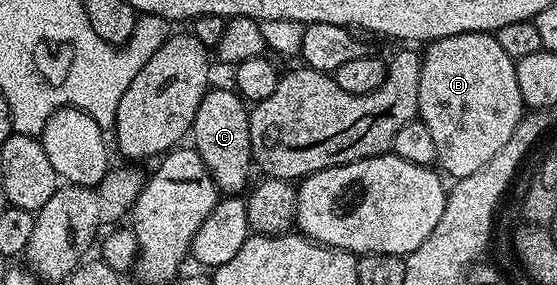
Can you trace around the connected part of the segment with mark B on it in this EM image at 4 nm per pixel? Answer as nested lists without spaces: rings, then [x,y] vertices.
[[[483,31],[433,39],[425,47],[420,60],[418,117],[434,137],[443,174],[452,175],[453,180],[470,177],[510,141],[510,133],[526,113],[522,93],[518,93],[516,64],[498,45],[495,34]]]

